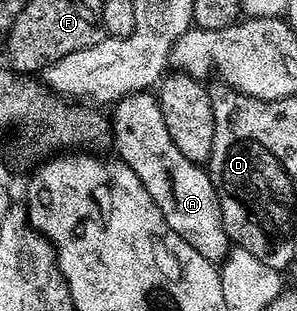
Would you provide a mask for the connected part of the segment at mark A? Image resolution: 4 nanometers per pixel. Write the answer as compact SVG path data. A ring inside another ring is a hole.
M149 90L131 92L116 101L112 105L111 111L113 111L111 141L113 140L114 146L117 147L116 155L128 168L135 170L135 174L139 178L139 182L143 182L147 194L151 194L155 206L159 206L167 226L171 226L171 230L175 230L175 234L179 234L179 238L183 238L191 246L195 246L195 250L199 250L199 254L203 254L203 258L214 262L224 261L231 251L231 241L229 235L225 233L225 223L221 217L221 207L215 186L211 182L208 171L202 165L191 162L191 158L186 158L179 151L179 146L175 146L175 138L171 138L171 134L167 134L167 122L163 122L161 103L158 102L156 95Z

